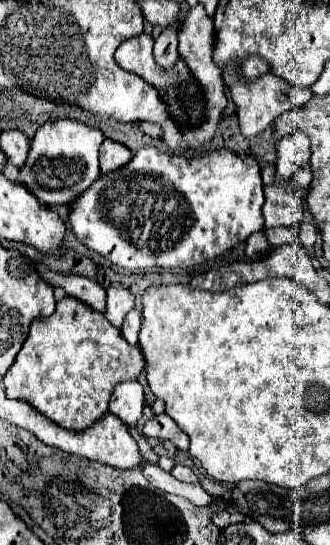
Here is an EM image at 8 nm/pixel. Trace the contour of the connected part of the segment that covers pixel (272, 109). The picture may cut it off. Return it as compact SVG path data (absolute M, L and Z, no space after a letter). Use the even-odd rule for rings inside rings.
M232 63L232 65L224 65L220 67L222 69L222 79L224 79L224 85L228 87L230 91L230 97L236 105L236 115L240 119L240 129L242 129L242 135L246 137L252 137L252 135L258 135L260 131L264 131L270 123L274 123L282 113L286 111L292 111L304 103L308 103L312 99L312 89L310 87L296 87L296 85L288 85L286 81L280 81L280 77L268 73L268 75L262 75L260 79L256 81L246 81L240 77L240 65L238 63Z

